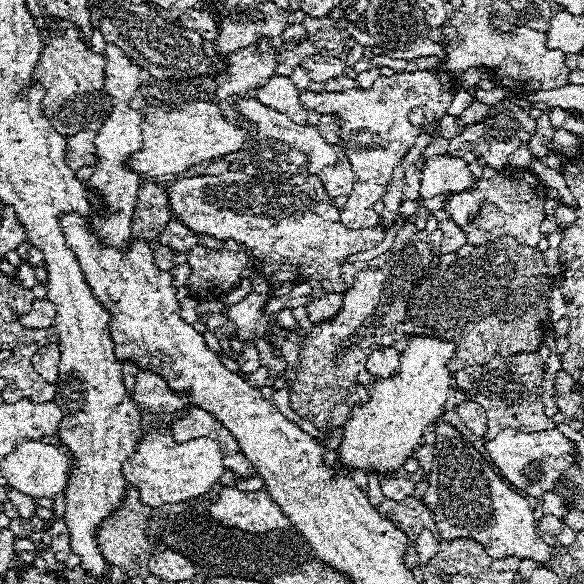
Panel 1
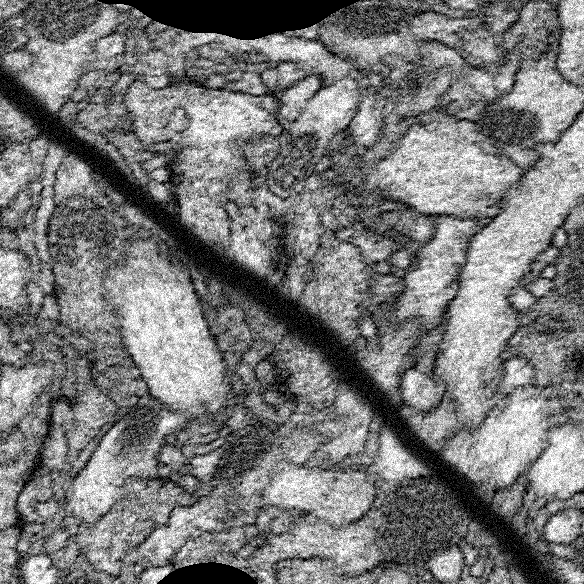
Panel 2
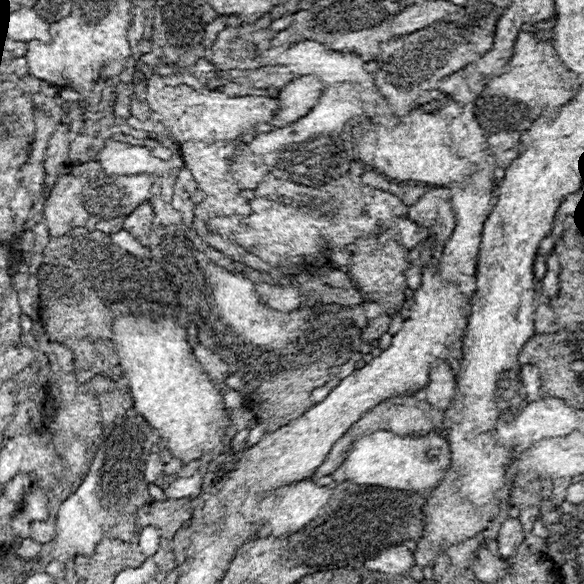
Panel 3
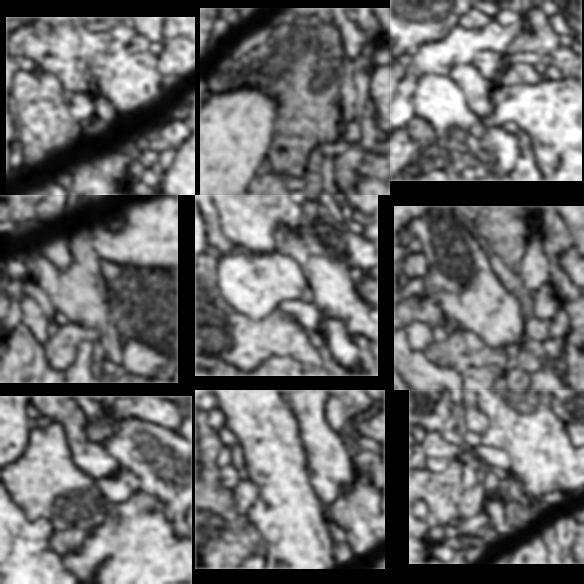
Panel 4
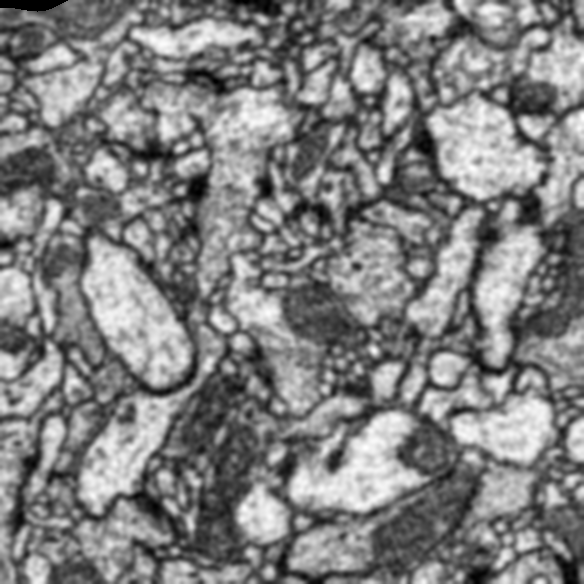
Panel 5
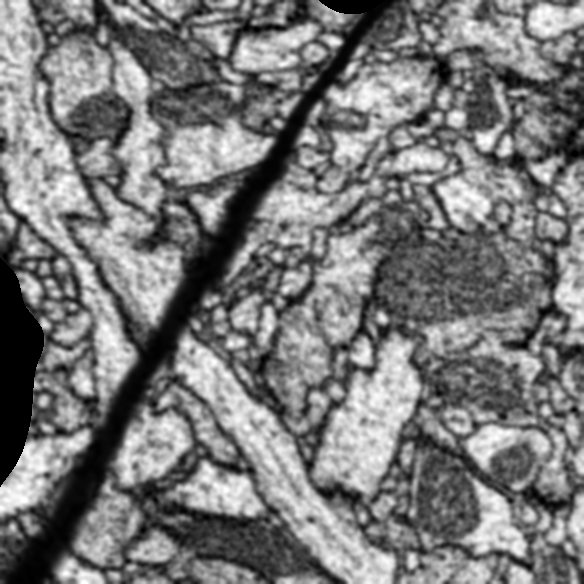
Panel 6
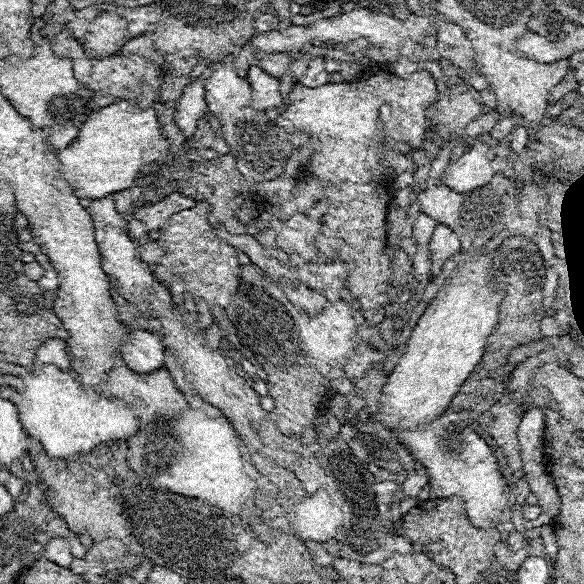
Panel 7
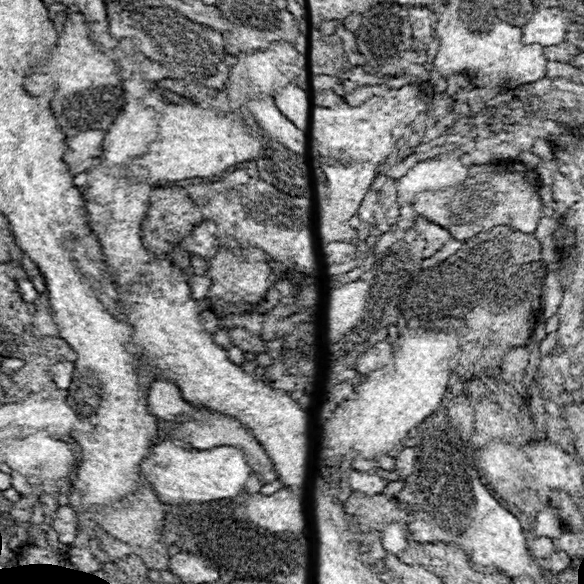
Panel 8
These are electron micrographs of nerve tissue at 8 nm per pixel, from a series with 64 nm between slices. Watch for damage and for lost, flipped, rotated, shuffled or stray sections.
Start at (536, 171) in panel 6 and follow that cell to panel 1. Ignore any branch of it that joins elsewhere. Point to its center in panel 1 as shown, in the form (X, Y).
(551, 178)

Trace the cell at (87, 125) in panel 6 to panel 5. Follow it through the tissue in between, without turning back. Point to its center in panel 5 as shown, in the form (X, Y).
(560, 78)

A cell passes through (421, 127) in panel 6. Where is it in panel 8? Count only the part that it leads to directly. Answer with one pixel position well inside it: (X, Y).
(400, 170)

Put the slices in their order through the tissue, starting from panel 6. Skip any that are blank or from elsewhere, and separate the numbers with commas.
6, 1, 8, 3, 4, 2, 7, 5

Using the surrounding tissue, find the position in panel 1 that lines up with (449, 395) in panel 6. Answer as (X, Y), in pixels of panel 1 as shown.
(468, 399)

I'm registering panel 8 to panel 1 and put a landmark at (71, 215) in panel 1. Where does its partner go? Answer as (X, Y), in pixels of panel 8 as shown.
(66, 226)

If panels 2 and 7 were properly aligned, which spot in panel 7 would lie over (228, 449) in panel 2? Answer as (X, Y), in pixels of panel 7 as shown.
(366, 478)

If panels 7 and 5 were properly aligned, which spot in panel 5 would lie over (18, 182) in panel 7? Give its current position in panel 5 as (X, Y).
(569, 183)

